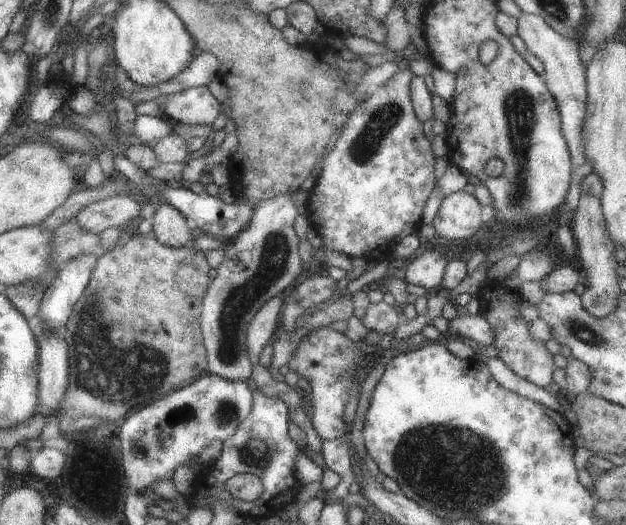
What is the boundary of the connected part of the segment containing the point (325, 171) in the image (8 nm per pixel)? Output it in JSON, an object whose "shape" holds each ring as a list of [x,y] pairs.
{"shape":[[[403,64],[400,65],[398,72],[394,76],[390,76],[384,84],[373,87],[365,100],[358,103],[358,106],[354,108],[350,116],[345,120],[341,133],[338,135],[334,142],[332,149],[323,156],[318,164],[319,172],[315,176],[313,186],[308,192],[308,197],[305,204],[305,210],[307,220],[310,226],[320,236],[322,247],[332,252],[338,252],[346,255],[348,258],[359,258],[363,261],[382,261],[390,256],[390,252],[393,252],[394,246],[402,240],[405,236],[413,234],[420,226],[420,215],[422,214],[422,208],[430,192],[432,192],[435,178],[433,173],[433,164],[435,155],[432,153],[432,144],[424,136],[422,132],[422,125],[418,122],[411,102],[410,102],[410,80],[412,80],[413,74]]]}

